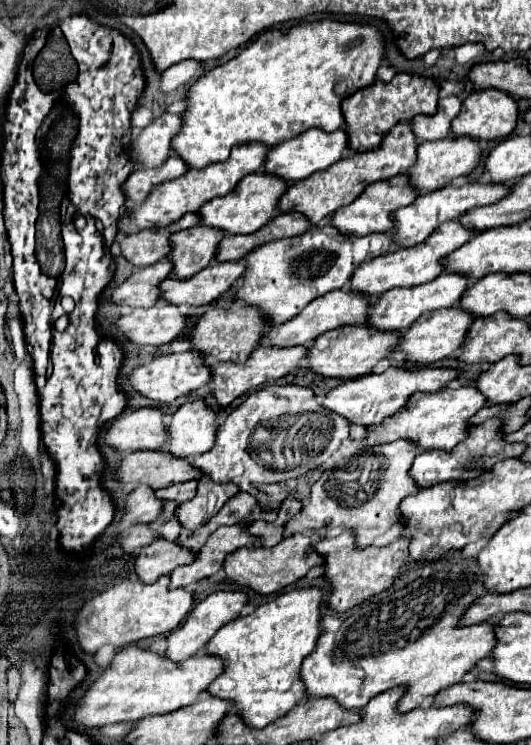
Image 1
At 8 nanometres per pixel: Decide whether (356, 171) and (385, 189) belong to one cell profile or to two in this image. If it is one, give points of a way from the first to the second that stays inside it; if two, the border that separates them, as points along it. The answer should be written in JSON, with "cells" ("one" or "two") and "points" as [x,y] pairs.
{"cells":"two","points":[[340,208],[354,201],[368,184],[373,184],[375,181],[380,180],[389,180],[392,176],[398,176],[398,174],[405,174]]}

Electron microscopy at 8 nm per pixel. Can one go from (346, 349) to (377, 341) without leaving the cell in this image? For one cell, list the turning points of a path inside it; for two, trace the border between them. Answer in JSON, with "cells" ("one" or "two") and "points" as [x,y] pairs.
{"cells":"one","points":[[349,351]]}

